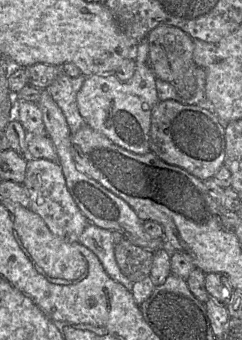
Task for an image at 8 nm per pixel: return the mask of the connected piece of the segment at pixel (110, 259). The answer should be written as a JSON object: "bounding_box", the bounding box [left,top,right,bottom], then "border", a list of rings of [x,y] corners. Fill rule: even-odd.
{"bounding_box":[78,222,133,292],"border":[[[88,222],[88,225],[82,232],[78,242],[97,256],[104,267],[104,270],[113,280],[122,284],[131,292],[133,282],[122,273],[115,259],[112,231],[100,228],[95,224]]]}

